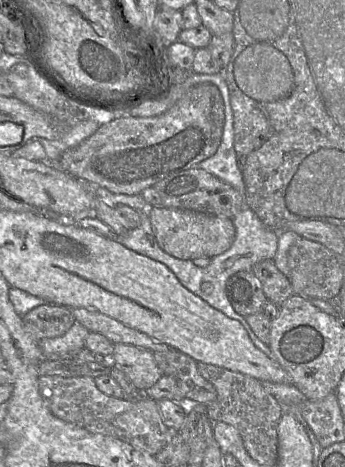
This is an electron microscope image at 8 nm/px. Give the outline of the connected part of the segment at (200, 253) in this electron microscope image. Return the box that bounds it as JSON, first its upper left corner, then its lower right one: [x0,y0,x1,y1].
[149,206,236,260]

